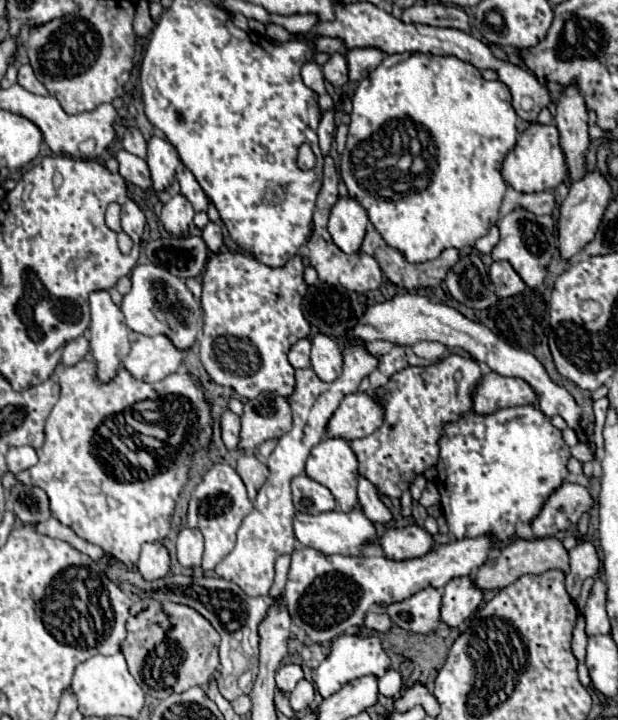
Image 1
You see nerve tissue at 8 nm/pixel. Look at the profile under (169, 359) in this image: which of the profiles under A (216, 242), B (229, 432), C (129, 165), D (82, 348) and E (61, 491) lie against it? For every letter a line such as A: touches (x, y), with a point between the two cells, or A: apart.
A: apart
B: apart
C: apart
D: apart
E: touches (144, 380)

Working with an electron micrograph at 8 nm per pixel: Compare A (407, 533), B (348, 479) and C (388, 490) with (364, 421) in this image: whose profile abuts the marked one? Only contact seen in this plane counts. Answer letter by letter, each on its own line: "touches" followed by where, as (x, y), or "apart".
A: apart
B: touches (338, 436)
C: touches (382, 421)

